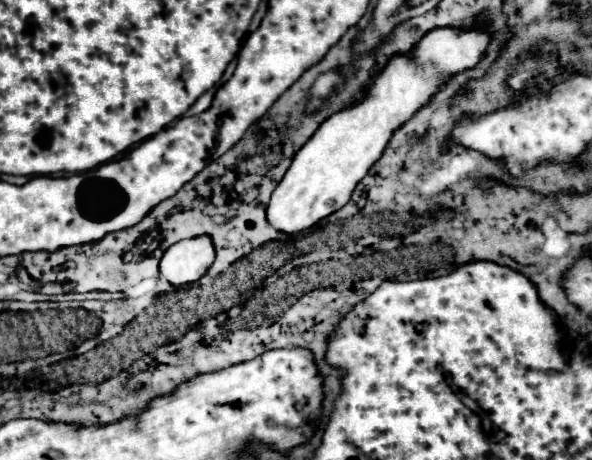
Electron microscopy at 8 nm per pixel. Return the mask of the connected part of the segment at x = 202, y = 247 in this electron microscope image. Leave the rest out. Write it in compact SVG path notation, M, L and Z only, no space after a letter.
M210 237L184 239L168 247L160 259L160 275L174 287L198 281L214 263Z

